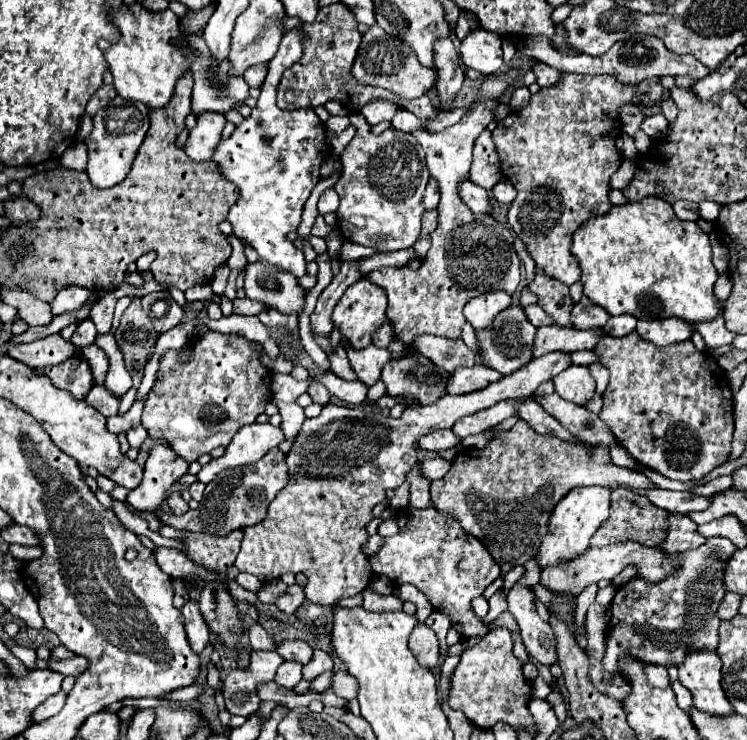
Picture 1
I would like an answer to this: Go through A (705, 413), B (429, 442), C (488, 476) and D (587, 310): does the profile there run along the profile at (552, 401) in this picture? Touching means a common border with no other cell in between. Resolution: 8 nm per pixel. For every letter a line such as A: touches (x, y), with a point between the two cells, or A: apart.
A: touches (608, 427)
B: apart
C: touches (593, 447)
D: apart

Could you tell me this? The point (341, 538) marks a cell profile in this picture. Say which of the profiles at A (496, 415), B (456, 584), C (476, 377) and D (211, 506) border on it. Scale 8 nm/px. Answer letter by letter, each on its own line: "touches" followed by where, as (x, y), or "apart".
A: touches (484, 409)
B: touches (370, 566)
C: touches (477, 389)
D: touches (274, 496)

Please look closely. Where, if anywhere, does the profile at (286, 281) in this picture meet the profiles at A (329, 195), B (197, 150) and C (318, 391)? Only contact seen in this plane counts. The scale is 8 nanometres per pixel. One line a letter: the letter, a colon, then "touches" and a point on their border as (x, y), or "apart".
A: apart
B: apart
C: apart

